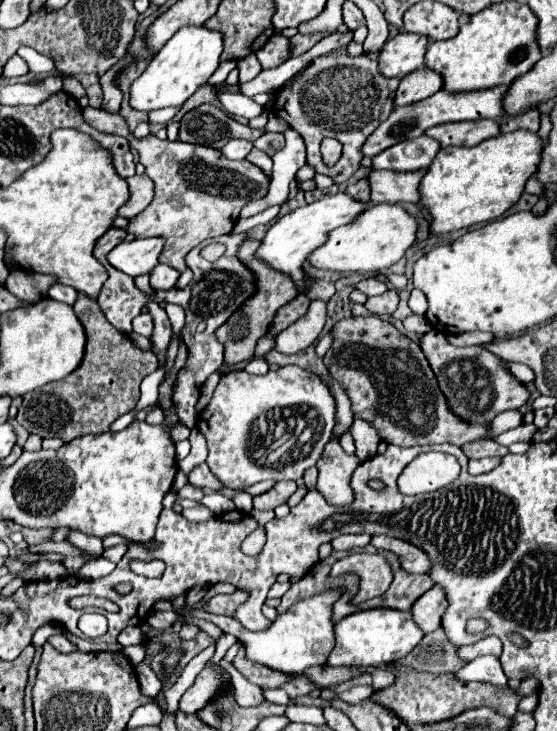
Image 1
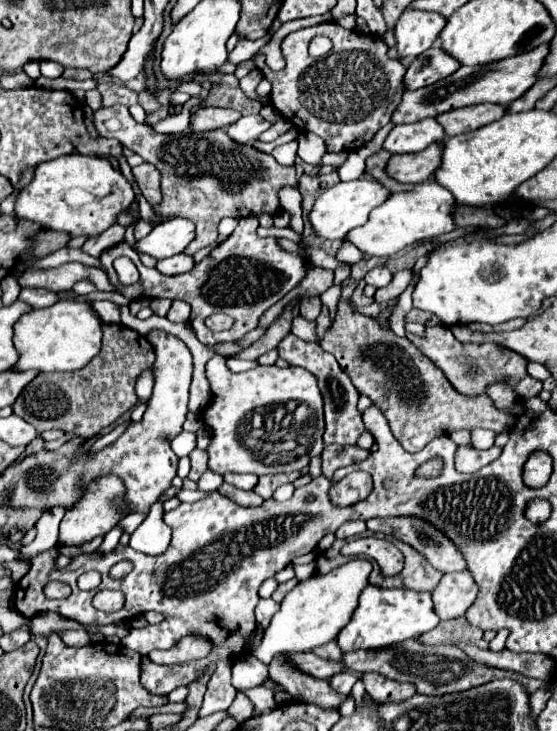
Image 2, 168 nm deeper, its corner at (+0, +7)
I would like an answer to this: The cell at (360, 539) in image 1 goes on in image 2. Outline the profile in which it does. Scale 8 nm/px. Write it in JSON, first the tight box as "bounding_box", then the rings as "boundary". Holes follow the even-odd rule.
{"bounding_box":[337,521,365,539],"boundary":[[[349,521],[349,523],[343,523],[339,529],[337,529],[337,539],[349,539],[349,537],[355,537],[359,533],[365,531],[365,523],[363,521]]]}

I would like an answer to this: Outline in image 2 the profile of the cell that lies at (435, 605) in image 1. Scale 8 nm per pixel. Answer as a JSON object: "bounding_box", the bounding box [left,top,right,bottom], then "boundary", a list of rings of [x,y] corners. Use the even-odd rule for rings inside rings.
{"bounding_box":[433,571,477,619],"boundary":[[[469,571],[447,573],[433,591],[435,613],[439,619],[463,617],[477,597],[477,583]]]}

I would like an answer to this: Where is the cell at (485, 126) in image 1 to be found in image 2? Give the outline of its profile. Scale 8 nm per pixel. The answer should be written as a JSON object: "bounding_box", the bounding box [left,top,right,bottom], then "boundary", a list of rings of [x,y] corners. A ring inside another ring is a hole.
{"bounding_box":[437,103,507,137],"boundary":[[[481,103],[481,105],[469,105],[461,109],[453,109],[449,113],[437,115],[437,121],[445,129],[447,137],[475,131],[483,125],[489,125],[497,119],[501,119],[507,113],[507,107],[493,105],[493,103]]]}

